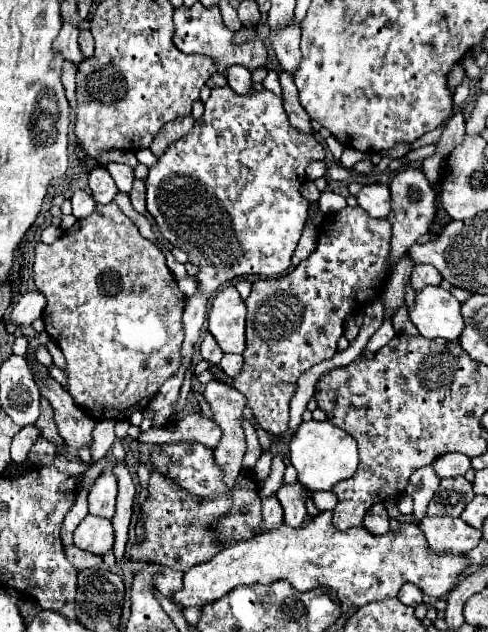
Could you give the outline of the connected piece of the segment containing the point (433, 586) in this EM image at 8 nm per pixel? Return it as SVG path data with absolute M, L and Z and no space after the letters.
M323 511L305 527L291 529L283 525L279 531L223 547L215 559L185 571L183 591L175 593L175 601L185 607L197 607L213 603L241 585L267 585L285 579L299 591L317 587L329 591L337 597L345 615L349 609L361 609L371 601L397 597L403 583L413 583L427 595L445 597L469 567L471 561L463 553L431 551L423 531L415 523L399 523L397 531L387 531L385 535L373 535L363 525L339 531L333 525L333 511Z

